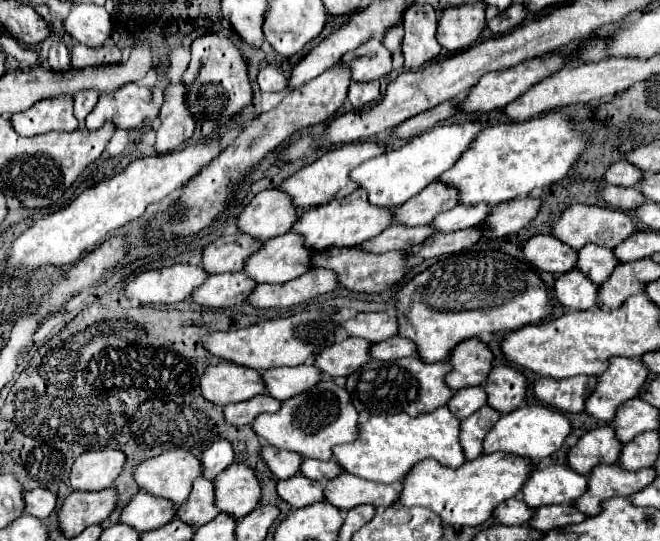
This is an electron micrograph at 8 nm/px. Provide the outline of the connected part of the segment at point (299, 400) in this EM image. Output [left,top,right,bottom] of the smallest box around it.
[252,379,358,461]

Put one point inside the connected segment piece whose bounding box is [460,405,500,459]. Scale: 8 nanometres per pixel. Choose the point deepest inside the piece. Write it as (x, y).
(474, 429)

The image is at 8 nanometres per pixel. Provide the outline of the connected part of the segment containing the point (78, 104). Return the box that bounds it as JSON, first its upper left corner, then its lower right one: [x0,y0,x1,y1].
[74,89,100,125]

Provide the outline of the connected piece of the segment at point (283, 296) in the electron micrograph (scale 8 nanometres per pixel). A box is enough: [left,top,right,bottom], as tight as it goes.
[248,269,338,309]

